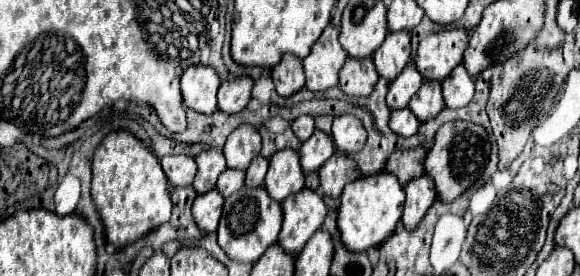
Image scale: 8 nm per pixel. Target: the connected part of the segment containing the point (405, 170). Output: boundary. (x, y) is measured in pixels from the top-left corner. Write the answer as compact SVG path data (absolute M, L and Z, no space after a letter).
M411 148L411 150L397 150L389 156L385 170L389 174L395 174L401 186L405 186L409 180L419 178L423 174L423 162L425 162L425 148Z

